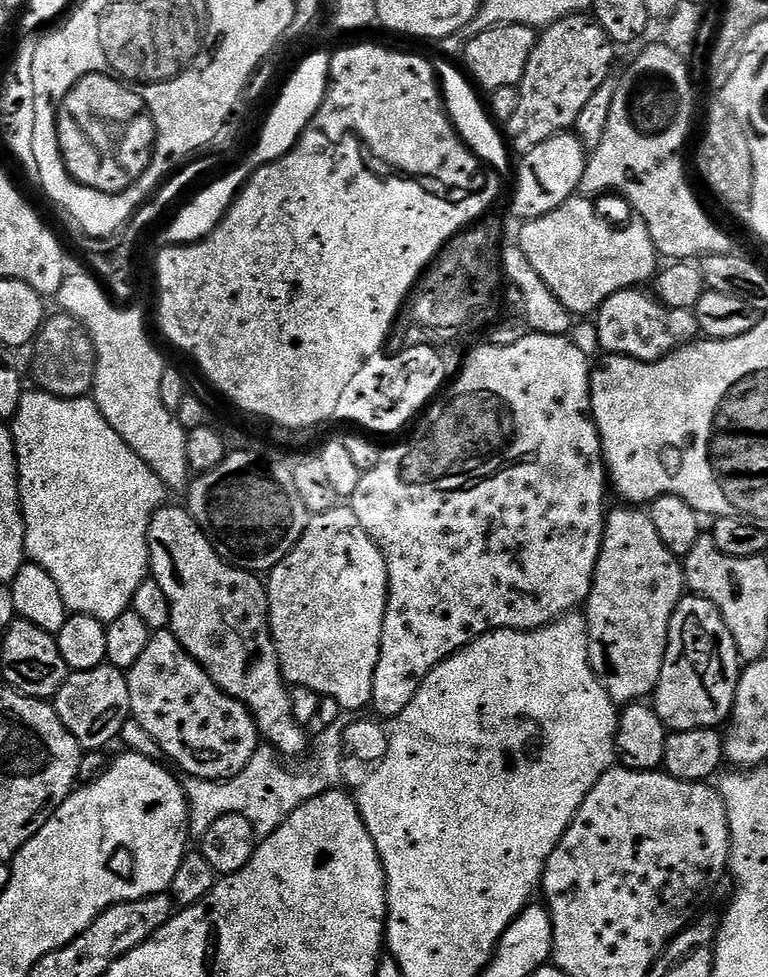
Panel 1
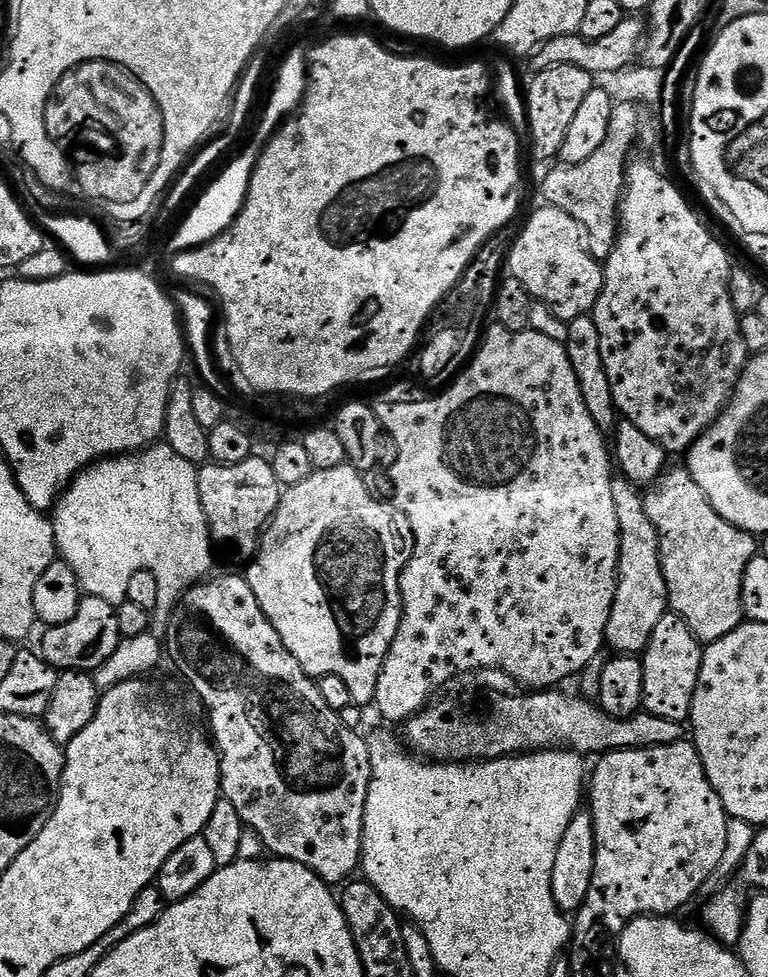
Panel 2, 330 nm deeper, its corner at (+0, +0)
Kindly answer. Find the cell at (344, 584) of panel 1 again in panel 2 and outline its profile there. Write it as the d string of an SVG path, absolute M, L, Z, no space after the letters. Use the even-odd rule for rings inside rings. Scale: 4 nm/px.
M345 462L342 466L334 466L334 470L314 470L306 482L298 482L298 486L283 489L280 497L280 505L276 508L275 514L269 520L264 535L260 538L260 546L256 549L255 556L252 557L247 565L246 579L250 590L254 590L254 598L258 598L258 606L262 606L262 614L278 630L278 638L282 638L282 646L294 654L298 666L306 675L319 678L321 676L333 676L342 678L346 686L350 689L353 705L371 705L376 699L378 690L378 674L382 674L382 666L394 638L398 634L398 626L402 615L402 605L400 603L400 579L404 573L404 568L408 565L408 560L412 556L412 551L416 543L414 534L410 530L410 522L406 514L402 514L391 503L375 500L372 492L368 489L365 477L357 468Z

